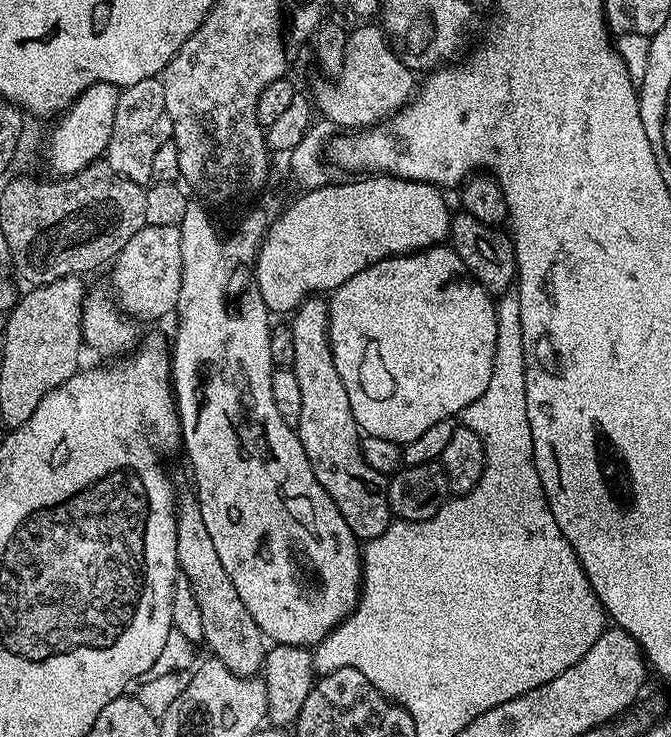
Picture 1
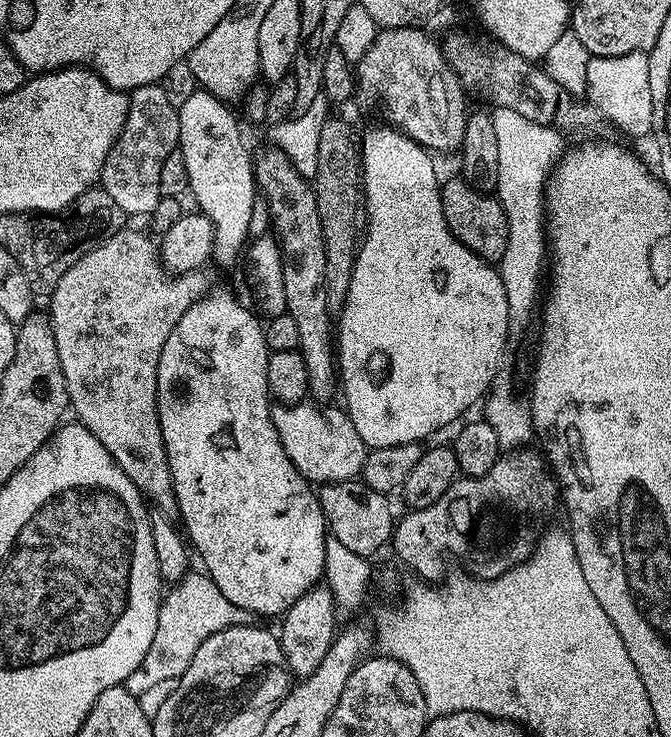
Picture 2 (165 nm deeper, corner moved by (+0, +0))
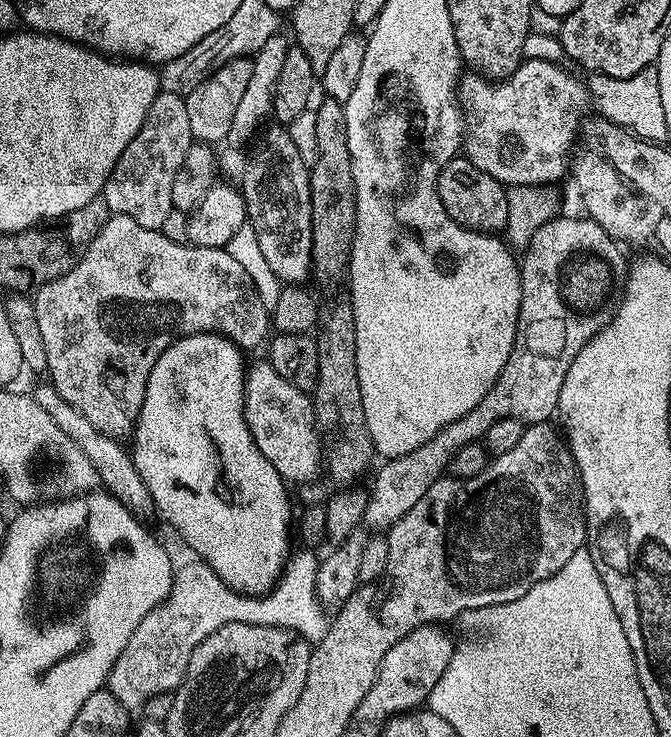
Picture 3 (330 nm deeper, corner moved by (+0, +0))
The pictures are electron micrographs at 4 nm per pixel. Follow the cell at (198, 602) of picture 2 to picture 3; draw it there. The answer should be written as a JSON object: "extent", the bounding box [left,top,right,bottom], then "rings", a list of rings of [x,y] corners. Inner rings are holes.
{"extent":[106,548,330,709],"rings":[[[302,548],[288,559],[279,582],[263,596],[242,595],[224,582],[204,561],[193,560],[173,573],[171,592],[159,607],[148,611],[111,668],[106,685],[124,708],[141,709],[157,694],[173,693],[184,680],[190,655],[210,634],[230,622],[290,629],[310,644],[325,637],[330,620],[317,597],[319,555]]]}

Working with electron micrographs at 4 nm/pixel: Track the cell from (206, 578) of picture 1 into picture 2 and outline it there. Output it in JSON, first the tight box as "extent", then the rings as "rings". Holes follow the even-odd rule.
{"extent":[50,226,209,513],"rings":[[[126,226],[114,238],[87,252],[51,289],[50,319],[54,342],[58,342],[58,362],[62,362],[62,378],[66,378],[66,394],[75,419],[88,427],[106,446],[118,466],[138,486],[145,501],[157,513],[177,511],[174,478],[170,478],[170,462],[162,442],[162,426],[158,418],[158,358],[162,346],[170,338],[170,330],[178,326],[178,318],[209,291],[207,271],[170,274],[162,263],[161,253],[152,245],[147,231],[135,232]]]}

